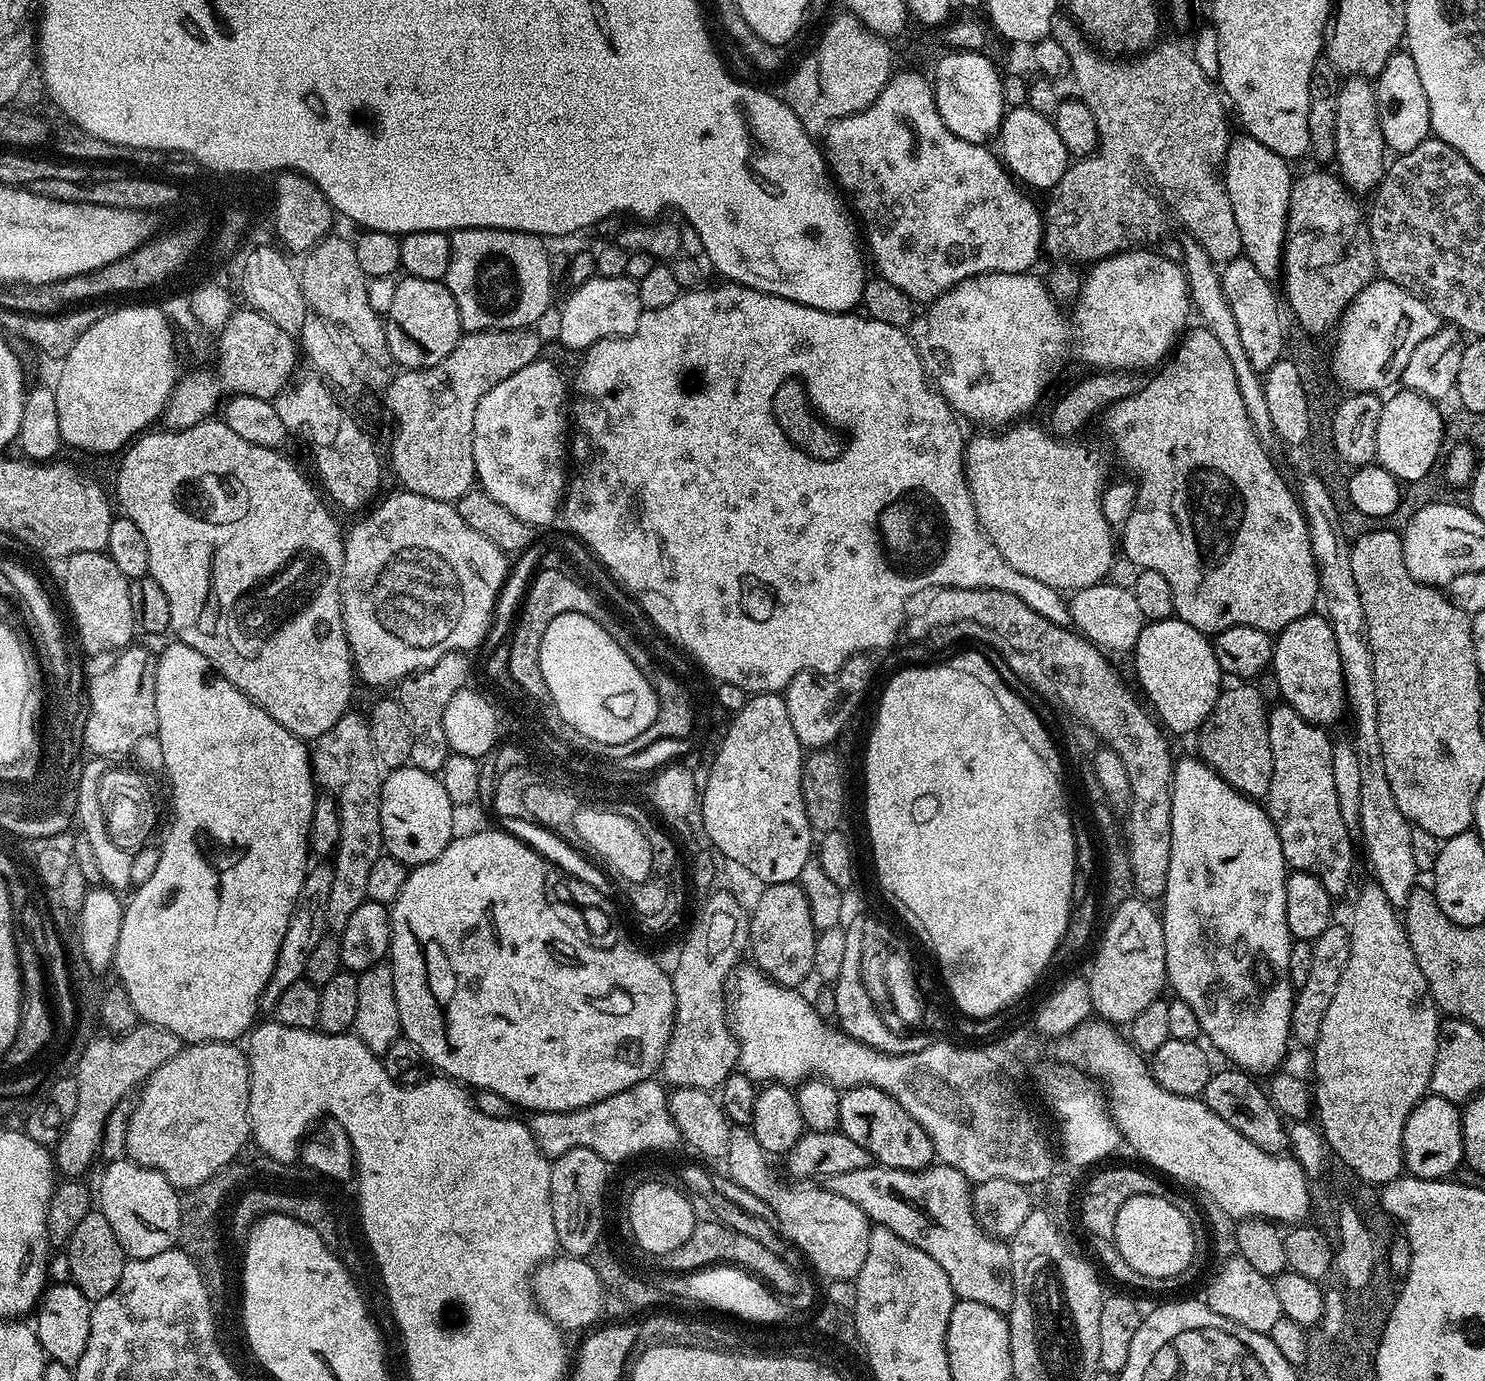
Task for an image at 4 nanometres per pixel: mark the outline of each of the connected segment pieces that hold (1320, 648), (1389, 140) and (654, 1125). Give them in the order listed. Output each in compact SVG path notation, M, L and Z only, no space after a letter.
M1316 615L1303 616L1280 629L1272 645L1270 670L1278 678L1280 695L1287 707L1294 709L1298 715L1309 720L1311 724L1329 726L1328 724L1336 724L1343 716L1346 716L1344 674L1331 623L1323 615L1320 615L1321 617Z
M1406 50L1392 53L1386 66L1375 77L1376 101L1378 102L1378 122L1382 126L1382 138L1393 153L1414 150L1423 140L1429 139L1432 132L1430 106L1426 102L1426 90L1422 90L1422 78L1418 78L1418 66Z
M659 1079L643 1080L633 1088L622 1090L610 1098L585 1108L575 1108L572 1112L534 1112L527 1117L526 1123L532 1132L534 1142L539 1146L540 1153L549 1158L566 1154L566 1150L584 1148L586 1152L603 1152L610 1157L625 1156L629 1150L636 1148L659 1147L668 1148L675 1141L676 1124L668 1109L669 1093Z

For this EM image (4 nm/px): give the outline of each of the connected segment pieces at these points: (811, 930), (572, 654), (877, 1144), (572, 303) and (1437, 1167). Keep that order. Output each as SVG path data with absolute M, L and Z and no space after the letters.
M796 882L770 884L763 890L764 893L761 891L755 897L756 909L751 909L748 925L750 952L756 955L754 963L777 984L800 986L814 972L814 946L818 929L810 918L810 902L806 902L806 894Z
M558 614L546 626L540 670L553 706L574 730L594 742L625 744L656 720L660 703L652 683L601 621L586 614Z
M859 1084L856 1088L841 1091L839 1095L839 1131L868 1150L877 1165L919 1170L933 1163L932 1143L926 1130L922 1130L922 1126L918 1126L918 1122L914 1122L906 1110L902 1110L893 1096L869 1084Z
M595 275L572 290L572 297L565 302L560 312L560 340L566 347L587 350L600 340L608 340L612 336L629 336L638 330L640 315L646 309L640 297L639 283L635 279L628 279L627 275Z
M1425 1095L1419 1104L1415 1104L1412 1113L1406 1118L1404 1126L1404 1166L1411 1175L1419 1180L1443 1180L1453 1175L1452 1170L1464 1164L1464 1135L1460 1125L1461 1109L1446 1098Z

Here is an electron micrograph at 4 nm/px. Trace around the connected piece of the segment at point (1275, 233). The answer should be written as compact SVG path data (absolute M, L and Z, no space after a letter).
M1247 134L1236 135L1229 141L1222 165L1222 183L1231 203L1234 232L1243 255L1253 263L1263 277L1274 280L1279 277L1283 267L1283 250L1288 223L1288 206L1292 197L1292 181L1289 163L1274 153L1257 139Z

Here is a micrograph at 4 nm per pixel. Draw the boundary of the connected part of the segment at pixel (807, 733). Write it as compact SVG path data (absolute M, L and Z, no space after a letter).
M857 654L847 660L835 673L834 678L824 674L801 674L788 685L786 699L790 726L794 726L794 734L801 745L808 750L820 750L828 744L844 728L844 723L852 716L856 708L856 699L860 692L868 688L868 679L872 676L872 668L864 661L863 655Z

